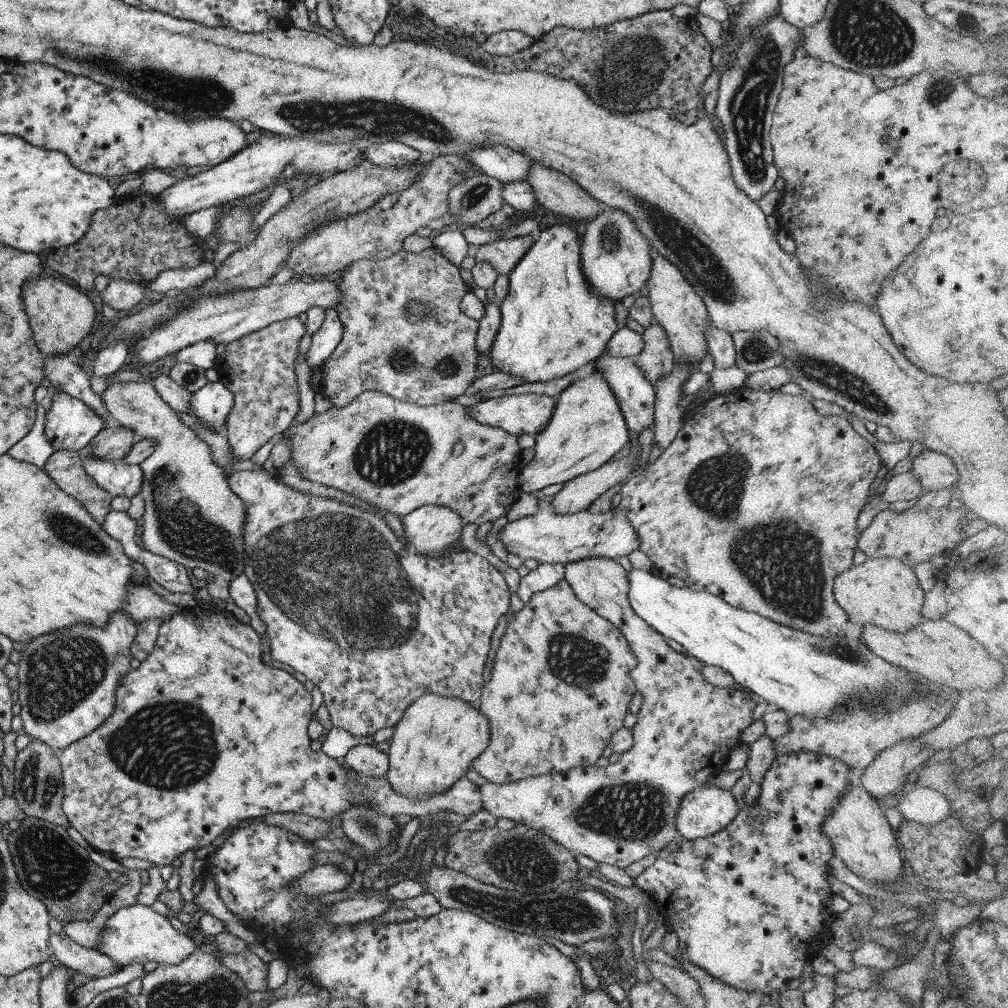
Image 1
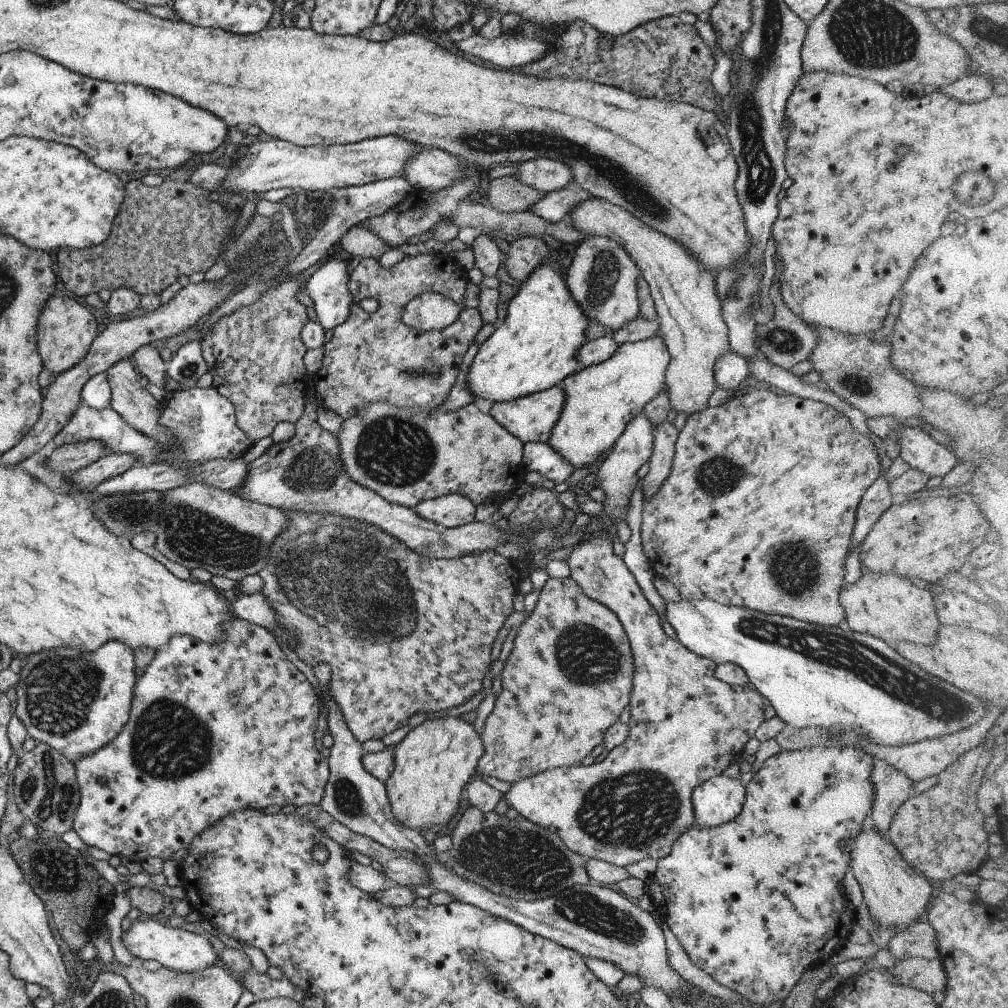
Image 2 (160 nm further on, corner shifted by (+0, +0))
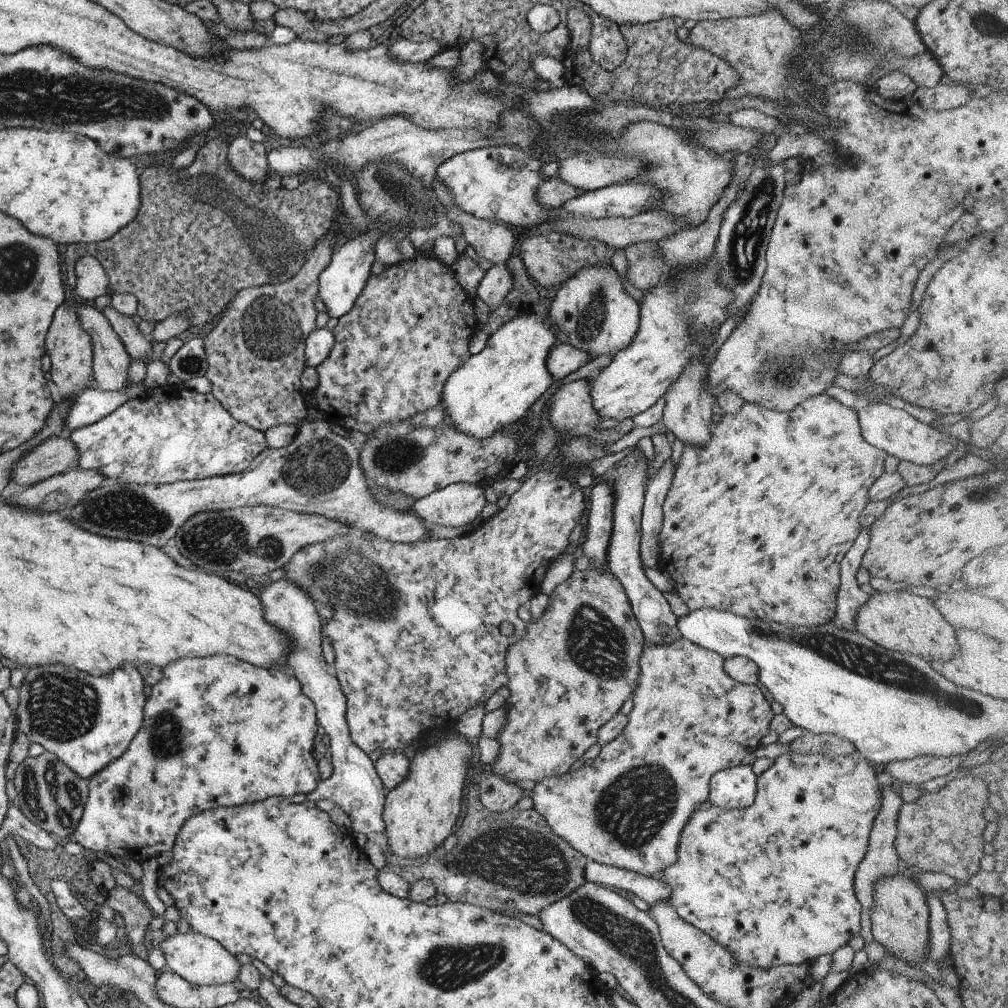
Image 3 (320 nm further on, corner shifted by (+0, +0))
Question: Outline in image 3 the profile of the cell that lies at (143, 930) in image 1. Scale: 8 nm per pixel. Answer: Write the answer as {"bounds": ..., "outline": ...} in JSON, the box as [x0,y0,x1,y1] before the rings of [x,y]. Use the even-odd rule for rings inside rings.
{"bounds":[159,931,240,986],"outline":[[[193,931],[189,933],[175,933],[167,937],[159,944],[159,948],[165,957],[165,962],[169,966],[170,972],[179,975],[192,985],[211,986],[225,983],[237,983],[240,971],[239,962],[221,944],[211,937],[204,937]]]}

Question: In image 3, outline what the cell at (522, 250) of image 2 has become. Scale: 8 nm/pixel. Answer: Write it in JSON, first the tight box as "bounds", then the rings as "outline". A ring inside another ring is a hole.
{"bounds":[519,231,614,288],"outline":[[[552,231],[549,234],[537,234],[537,236],[533,234],[533,236],[525,238],[519,251],[529,278],[537,286],[555,288],[555,286],[561,286],[567,279],[574,277],[581,269],[609,265],[609,258],[614,249],[597,239],[589,241],[559,231]]]}

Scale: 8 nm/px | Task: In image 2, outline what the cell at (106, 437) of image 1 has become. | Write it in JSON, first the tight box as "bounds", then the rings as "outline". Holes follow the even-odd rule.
{"bounds":[45,440,109,474],"outline":[[[99,440],[80,441],[56,447],[45,460],[45,466],[57,472],[71,474],[109,454],[109,450]]]}

